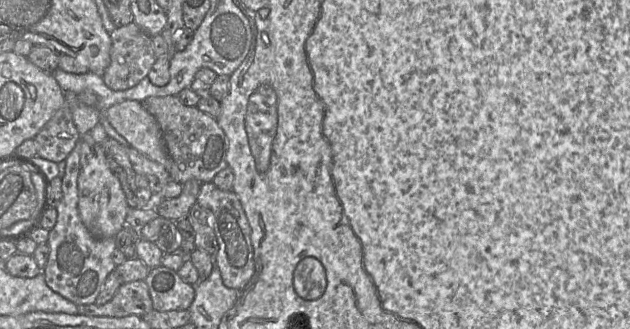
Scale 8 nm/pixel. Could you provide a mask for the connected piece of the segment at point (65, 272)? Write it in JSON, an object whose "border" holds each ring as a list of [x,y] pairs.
{"border":[[[78,142],[65,160],[65,173],[61,180],[63,197],[56,207],[57,222],[49,231],[47,244],[49,257],[43,270],[47,286],[76,305],[95,304],[107,276],[115,270],[112,253],[116,249],[114,238],[95,238],[84,226],[78,211],[78,176],[81,148]]]}

